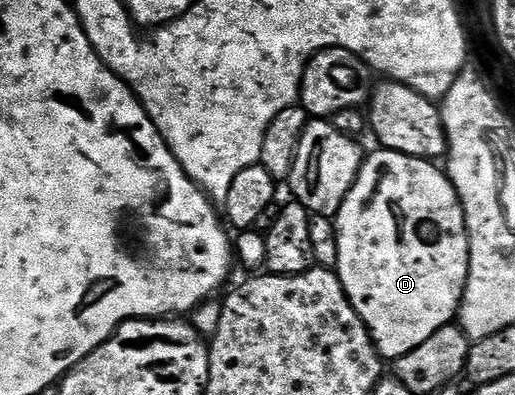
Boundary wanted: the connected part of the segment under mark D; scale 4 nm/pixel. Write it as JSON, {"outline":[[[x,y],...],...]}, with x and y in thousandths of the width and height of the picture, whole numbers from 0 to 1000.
{"outline":[[[728,377],[722,392],[718,385],[707,400],[697,443],[678,478],[662,529],[647,549],[647,562],[654,590],[654,671],[649,684],[670,732],[676,762],[685,772],[685,782],[693,782],[701,813],[709,813],[720,846],[720,861],[728,866],[728,881],[734,884],[746,911],[771,911],[800,884],[810,884],[810,873],[819,873],[833,853],[841,853],[841,843],[849,843],[849,833],[878,825],[880,810],[889,800],[911,701],[911,600],[903,570],[903,539],[891,506],[891,484],[876,463],[874,448],[858,420],[847,418],[835,403],[812,403],[794,397],[786,387]]]}

